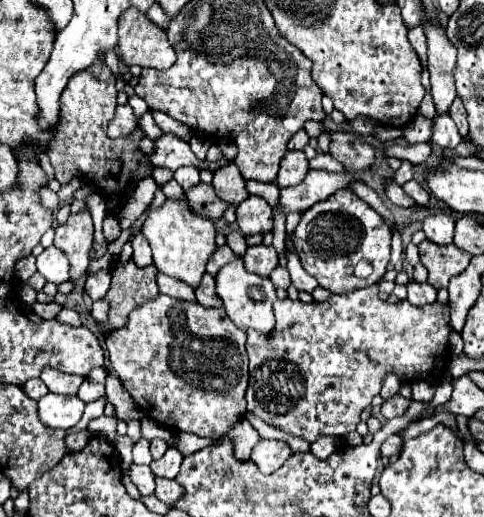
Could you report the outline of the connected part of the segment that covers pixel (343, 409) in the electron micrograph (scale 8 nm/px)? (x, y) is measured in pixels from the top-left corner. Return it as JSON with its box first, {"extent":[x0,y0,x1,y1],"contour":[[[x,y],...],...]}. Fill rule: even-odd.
{"extent":[247,285,451,443],"contour":[[[371,285],[365,289],[331,295],[321,303],[277,299],[273,303],[273,313],[277,323],[267,337],[261,333],[247,333],[247,411],[261,417],[265,423],[309,443],[313,443],[319,435],[339,437],[355,431],[363,409],[381,391],[387,373],[395,373],[403,383],[415,383],[421,379],[431,385],[439,385],[447,373],[447,361],[451,353],[449,305],[439,305],[435,301],[425,307],[415,307],[407,299],[391,305],[381,301],[377,285]]]}

